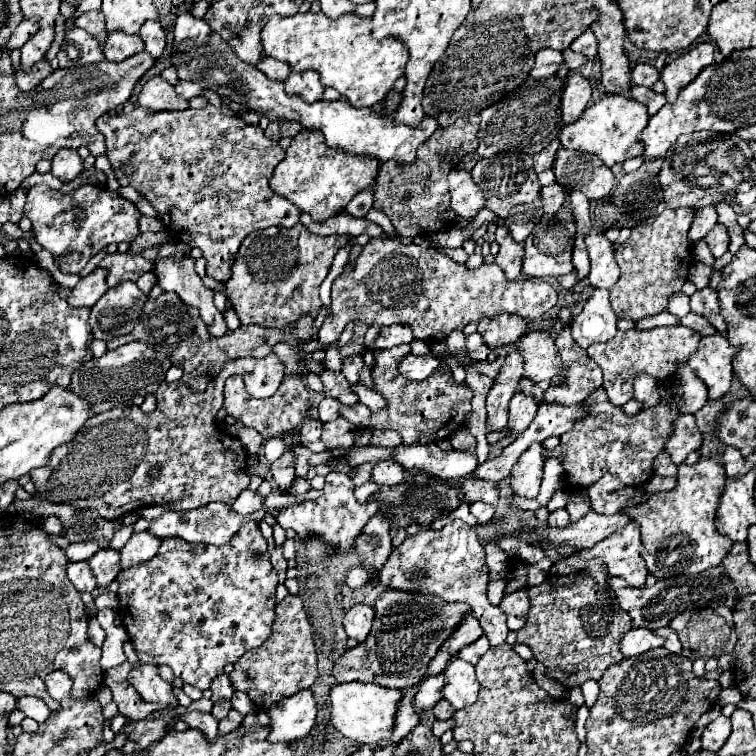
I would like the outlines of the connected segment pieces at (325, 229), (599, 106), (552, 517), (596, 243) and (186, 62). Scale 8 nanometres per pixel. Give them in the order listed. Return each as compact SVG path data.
M339 212L333 218L327 218L325 222L313 222L311 216L301 214L301 224L307 226L309 232L319 234L319 236L329 236L329 234L347 234L347 236L359 236L359 234L367 234L370 238L381 237L384 233L383 229L369 221L359 220L349 216L347 212Z
M607 96L599 102L595 102L593 106L589 106L585 110L583 118L565 126L559 134L559 140L561 140L563 148L567 148L567 150L571 148L571 150L595 154L603 160L605 166L613 166L613 164L621 164L629 158L643 156L645 144L643 144L643 140L639 140L639 134L643 132L647 122L649 122L649 114L647 114L645 104L641 104L633 98L625 98L625 96Z
M559 508L559 510L555 510L555 512L551 512L549 514L549 520L547 520L547 524L549 526L555 526L555 528L563 528L563 526L567 526L571 520L569 520L569 512L565 510L565 508Z
M593 228L585 236L585 246L589 252L591 270L587 274L587 282L593 288L611 290L619 280L619 266L613 260L613 244L603 236L601 228Z
M191 12L177 16L173 36L173 52L169 60L181 80L189 80L201 88L215 90L219 96L233 96L233 102L245 104L251 110L269 110L271 120L299 120L303 128L319 128L323 130L329 146L343 148L349 154L367 154L381 162L395 160L397 164L411 164L415 160L417 148L423 146L423 142L435 130L439 130L437 120L431 116L425 116L417 128L411 128L403 124L391 124L389 116L377 114L371 108L355 108L343 100L317 100L309 104L299 96L287 96L285 84L281 80L271 80L255 66L241 62L229 44L217 32L213 32L205 20L195 18Z

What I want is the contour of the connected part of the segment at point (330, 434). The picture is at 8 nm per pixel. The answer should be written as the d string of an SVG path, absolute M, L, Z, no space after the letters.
M337 418L335 422L323 424L321 442L329 448L351 448L355 442L355 426L345 418Z

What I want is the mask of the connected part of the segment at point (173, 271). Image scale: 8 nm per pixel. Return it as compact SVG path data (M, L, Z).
M167 256L159 258L153 270L157 272L159 286L165 292L175 292L185 304L197 306L209 332L215 336L223 336L227 332L227 326L223 314L213 304L213 290L203 284L201 276L197 276L193 266L195 258L191 256L185 256L181 260Z

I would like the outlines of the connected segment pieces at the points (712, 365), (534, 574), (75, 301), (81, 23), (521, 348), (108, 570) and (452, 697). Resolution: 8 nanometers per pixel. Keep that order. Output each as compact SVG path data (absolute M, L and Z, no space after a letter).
M721 334L701 338L699 350L691 356L689 366L709 388L709 398L715 400L729 392L733 380L731 362L737 352L739 348L731 346Z
M543 558L541 562L529 566L529 572L527 572L527 586L529 586L529 588L531 588L531 586L539 586L539 584L545 580L547 572L551 570L551 566L553 566L553 560L551 560L551 558Z
M95 268L89 276L81 278L79 284L73 288L71 296L69 296L69 304L71 306L85 306L91 308L105 292L107 292L107 282L105 282L105 274L101 268Z
M97 10L97 12L85 12L81 14L77 20L75 20L75 26L91 32L91 36L95 36L95 40L99 42L99 46L105 44L109 32L105 30L105 24L103 24L103 12Z
M559 324L553 326L551 332L529 332L523 340L515 344L515 350L523 358L523 378L533 382L553 380L559 376L559 356L555 352L555 332Z
M103 548L99 550L95 556L89 558L89 566L97 578L97 588L91 592L93 596L99 596L101 590L105 590L117 576L119 568L119 552L111 550L111 548Z
M449 658L443 676L445 676L443 698L449 704L453 704L455 708L463 708L465 704L473 704L477 700L479 682L475 678L473 664L461 658Z

